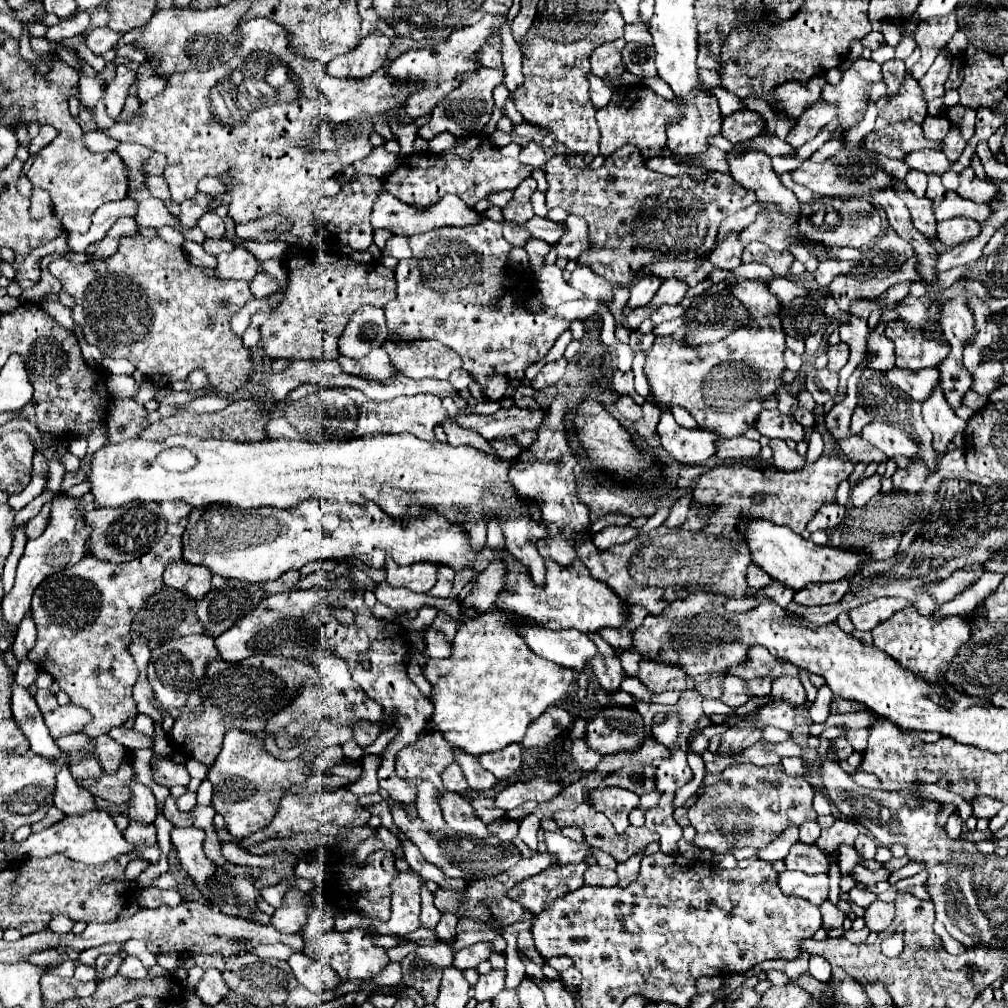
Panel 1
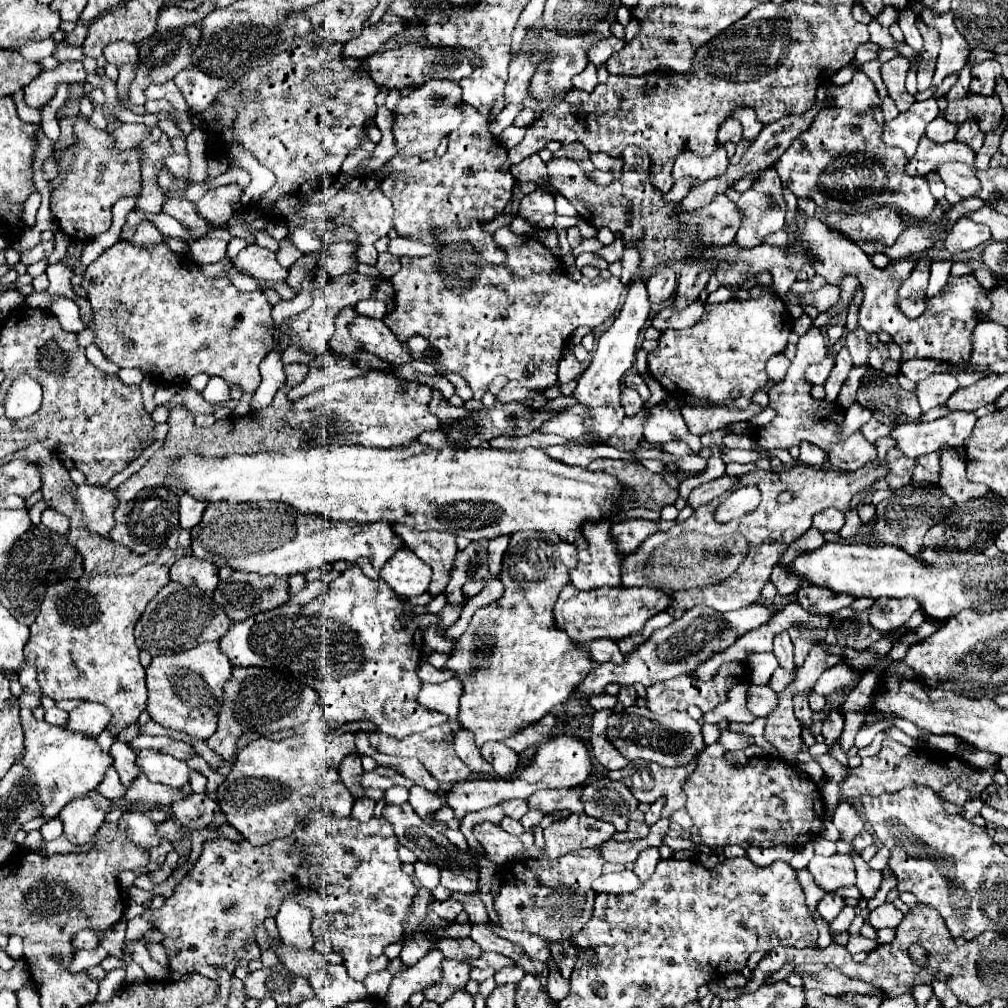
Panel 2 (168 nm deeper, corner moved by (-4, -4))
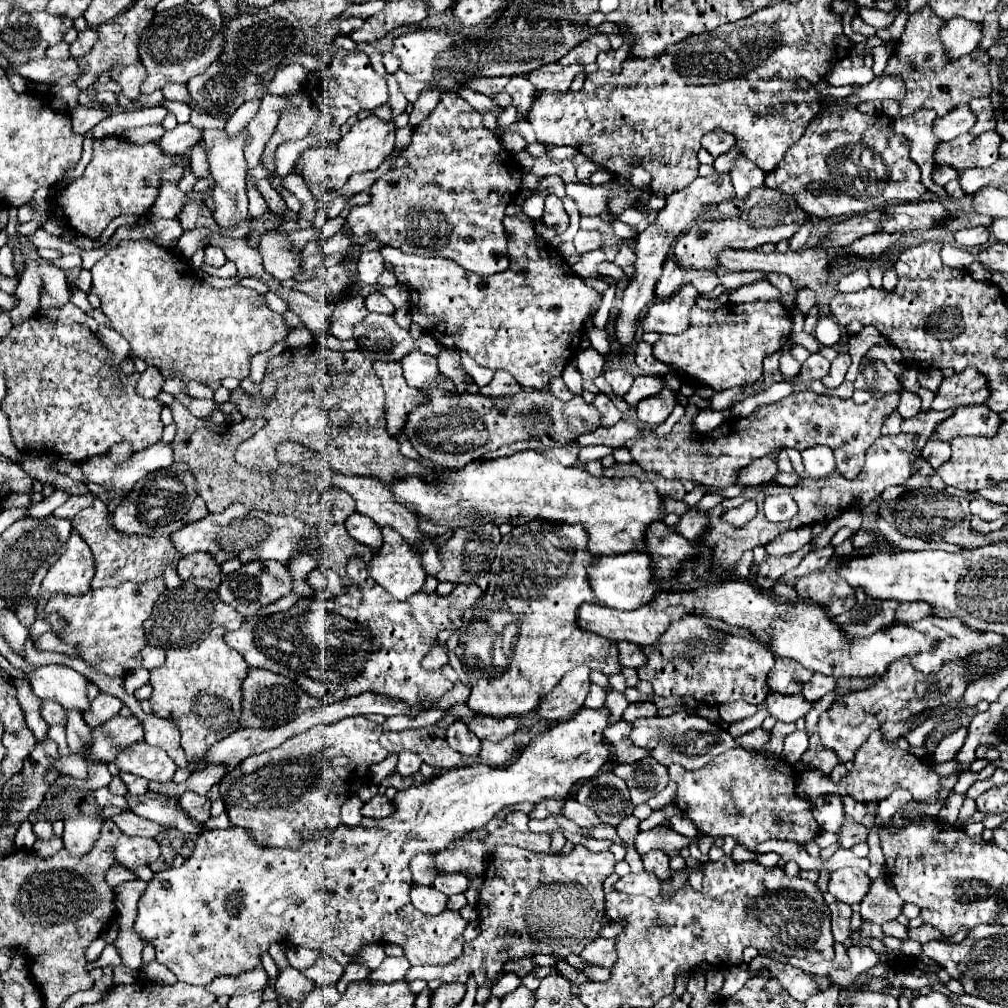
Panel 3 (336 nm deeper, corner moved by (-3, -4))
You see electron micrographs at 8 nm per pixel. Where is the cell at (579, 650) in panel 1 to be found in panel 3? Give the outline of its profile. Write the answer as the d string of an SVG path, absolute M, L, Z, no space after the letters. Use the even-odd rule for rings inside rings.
M619 643L619 661L623 667L643 667L647 665L647 655L643 653L643 649L635 643Z

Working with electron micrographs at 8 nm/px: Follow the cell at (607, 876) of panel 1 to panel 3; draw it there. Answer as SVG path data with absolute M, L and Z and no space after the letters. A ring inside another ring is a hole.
M629 873L615 883L615 889L627 895L657 897L661 893L661 881L653 873Z

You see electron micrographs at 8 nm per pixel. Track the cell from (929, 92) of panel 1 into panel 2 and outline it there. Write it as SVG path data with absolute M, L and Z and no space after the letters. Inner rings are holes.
M922 9L918 19L922 19L926 25L932 25L940 31L942 47L940 47L940 55L938 55L938 63L936 63L936 73L932 79L932 87L940 87L948 75L960 71L966 65L970 49L968 49L966 39L956 31L952 11L934 15L932 9Z

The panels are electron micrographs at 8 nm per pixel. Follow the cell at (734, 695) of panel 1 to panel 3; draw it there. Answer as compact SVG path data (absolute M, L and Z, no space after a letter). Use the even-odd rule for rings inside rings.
M771 693L765 699L765 703L769 707L769 713L775 715L779 721L785 721L785 723L795 723L797 719L805 717L813 705L811 701L807 701L803 697L803 693L797 693L797 695Z

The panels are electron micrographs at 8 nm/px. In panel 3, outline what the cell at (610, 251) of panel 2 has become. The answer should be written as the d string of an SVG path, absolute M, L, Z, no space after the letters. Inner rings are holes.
M619 243L619 247L621 247L621 251L619 251L615 263L617 263L619 267L623 267L623 265L633 265L636 261L634 252L631 251L629 247L625 247L623 243Z

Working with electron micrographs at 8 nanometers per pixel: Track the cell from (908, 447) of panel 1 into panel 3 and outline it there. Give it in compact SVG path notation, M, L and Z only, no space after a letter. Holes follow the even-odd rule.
M973 405L973 407L959 407L949 419L945 419L937 429L935 435L943 441L949 441L959 435L973 435L973 437L993 437L1001 427L1003 419L999 413L991 411L987 405Z

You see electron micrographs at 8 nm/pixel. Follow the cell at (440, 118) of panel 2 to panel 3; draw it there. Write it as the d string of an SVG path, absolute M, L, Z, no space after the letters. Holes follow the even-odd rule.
M371 115L363 121L357 121L347 135L343 135L337 143L327 143L321 147L305 149L295 165L295 171L299 177L305 179L305 183L325 183L327 191L331 189L341 189L343 183L353 175L353 173L365 173L371 169L377 169L387 155L393 151L395 143L395 125L385 123L379 117Z

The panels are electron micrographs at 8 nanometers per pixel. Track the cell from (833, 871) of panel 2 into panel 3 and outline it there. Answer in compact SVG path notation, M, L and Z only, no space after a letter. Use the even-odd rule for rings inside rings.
M845 867L845 869L831 873L829 893L847 905L855 905L855 903L859 905L863 897L869 893L871 883L873 881L867 873L853 869L853 867Z

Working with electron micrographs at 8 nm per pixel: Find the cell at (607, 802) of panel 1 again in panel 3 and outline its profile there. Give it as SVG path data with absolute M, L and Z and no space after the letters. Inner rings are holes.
M601 771L593 779L585 781L585 785L575 793L575 799L591 807L601 821L613 827L633 813L625 781L615 777L611 771Z

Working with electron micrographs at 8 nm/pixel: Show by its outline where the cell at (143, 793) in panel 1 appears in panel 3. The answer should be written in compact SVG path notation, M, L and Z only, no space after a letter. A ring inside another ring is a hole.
M121 835L121 839L115 845L115 861L129 871L149 865L157 861L157 857L159 857L159 845L155 843L155 839Z

